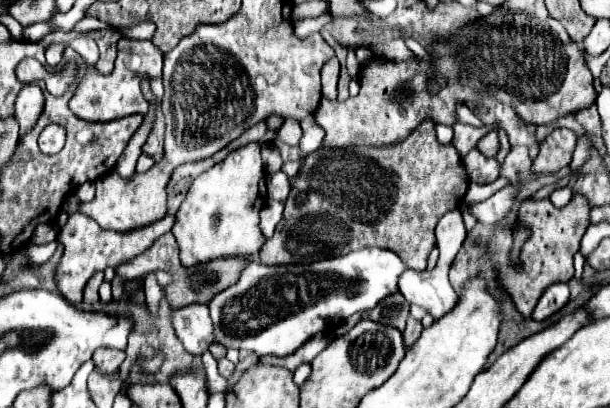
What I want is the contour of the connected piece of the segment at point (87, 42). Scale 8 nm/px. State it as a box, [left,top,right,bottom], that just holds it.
[69,37,99,67]

